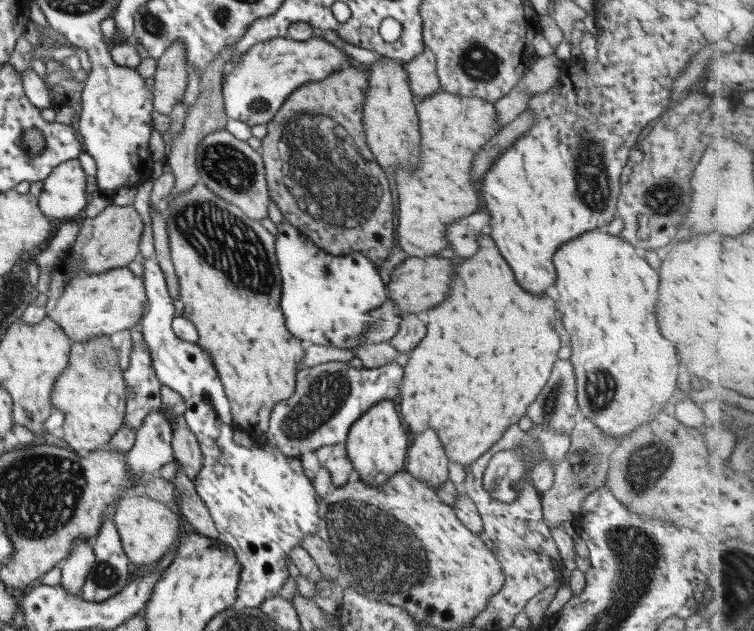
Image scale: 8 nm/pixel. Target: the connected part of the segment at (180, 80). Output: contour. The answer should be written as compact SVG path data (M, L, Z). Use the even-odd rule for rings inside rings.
M174 41L156 60L151 88L153 111L169 115L173 106L182 100L188 74L184 55L184 45Z

